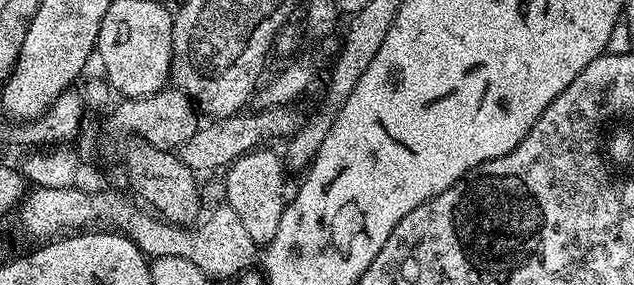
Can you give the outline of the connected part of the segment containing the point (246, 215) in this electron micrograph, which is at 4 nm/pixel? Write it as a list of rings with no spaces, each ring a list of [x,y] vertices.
[[[254,149],[240,155],[230,163],[225,175],[224,202],[235,210],[236,216],[243,221],[247,234],[256,245],[267,245],[275,237],[275,229],[279,229],[279,221],[285,212],[287,191],[285,195],[285,175],[287,168],[282,156],[269,149]]]

